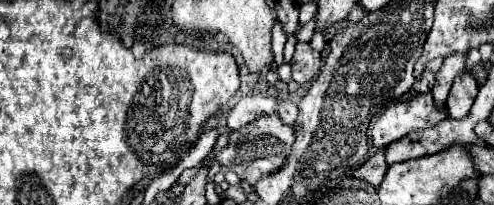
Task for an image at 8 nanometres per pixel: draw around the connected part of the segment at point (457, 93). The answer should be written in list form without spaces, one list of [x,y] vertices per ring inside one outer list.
[[[462,71],[454,79],[448,101],[446,101],[452,119],[466,117],[470,113],[470,109],[472,109],[472,103],[476,99],[476,95],[478,95],[478,83],[476,83],[474,75],[470,71]]]

